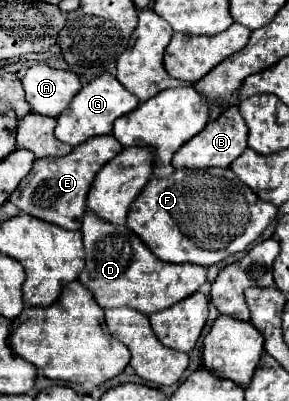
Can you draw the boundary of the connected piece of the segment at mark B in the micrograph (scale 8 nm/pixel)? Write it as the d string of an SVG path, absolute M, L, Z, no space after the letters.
M230 106L224 110L216 120L208 122L208 126L196 134L192 140L188 140L172 158L174 168L212 168L220 166L226 168L230 166L246 148L246 138L248 138L248 126L244 118L240 116L236 106Z

